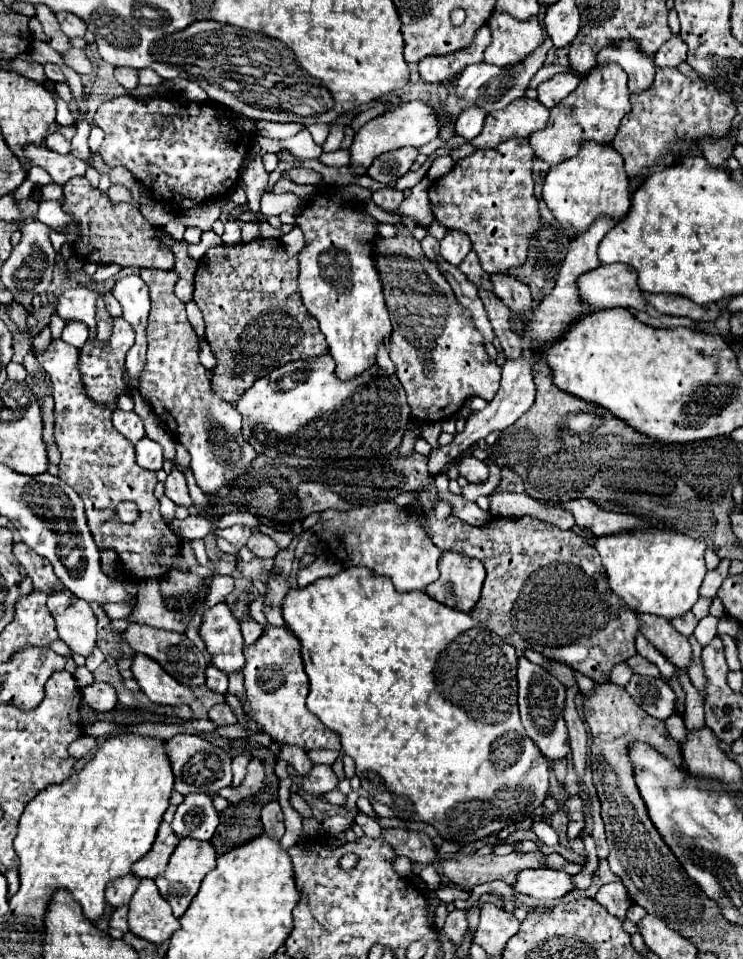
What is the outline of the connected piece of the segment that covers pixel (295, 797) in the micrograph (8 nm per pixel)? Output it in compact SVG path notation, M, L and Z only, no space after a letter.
M297 793L290 794L290 803L296 809L302 817L313 817L312 810L306 801Z

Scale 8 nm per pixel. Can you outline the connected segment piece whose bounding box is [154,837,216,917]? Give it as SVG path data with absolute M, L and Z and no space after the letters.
M184 837L176 845L166 871L154 879L156 887L160 889L160 895L170 903L170 907L172 907L172 911L174 911L176 917L180 917L188 909L190 901L196 897L196 893L200 889L202 879L214 867L216 867L216 851L214 851L214 847L212 847L210 841L196 841L196 839Z

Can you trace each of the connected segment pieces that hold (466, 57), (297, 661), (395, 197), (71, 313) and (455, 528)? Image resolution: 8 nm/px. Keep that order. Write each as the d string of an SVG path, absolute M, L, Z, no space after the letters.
M478 29L472 45L468 49L456 51L454 55L444 55L444 57L428 57L418 63L420 77L428 83L440 83L444 79L456 77L458 73L464 71L466 65L470 63L482 63L482 53L490 45L492 33L490 29Z
M268 625L254 645L244 647L244 657L244 689L250 717L262 731L266 731L280 745L296 745L304 751L342 749L340 737L324 727L324 723L306 707L308 677L304 673L304 663L300 657L300 643L286 625Z
M386 187L386 189L382 189L382 191L374 191L374 203L380 205L382 209L394 211L394 209L400 207L402 201L404 201L404 195L402 195L402 191L398 191L398 189Z
M80 287L80 289L66 289L56 303L56 313L62 319L78 319L82 323L86 323L89 327L89 339L96 338L97 321L94 319L96 313L96 301L104 299L104 295L108 295L110 291L94 291L88 287Z
M450 515L444 521L434 521L432 517L430 527L432 543L440 551L456 551L460 555L476 557L484 563L486 581L482 587L482 597L470 615L478 623L484 623L490 631L496 631L508 645L516 649L516 653L524 653L526 649L538 651L544 657L560 661L590 677L594 683L608 681L614 665L636 655L634 639L640 633L640 621L636 613L628 611L608 589L598 551L578 533L560 531L554 525L532 517L494 517L484 527L472 527Z

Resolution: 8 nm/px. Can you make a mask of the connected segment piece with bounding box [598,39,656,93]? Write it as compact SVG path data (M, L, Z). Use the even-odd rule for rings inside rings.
M631 39L622 40L613 47L606 47L600 53L600 63L618 63L622 65L628 75L628 87L630 93L640 93L646 91L652 85L654 79L654 61L652 57L642 55L636 49L636 43ZM616 46L616 47L615 47Z

